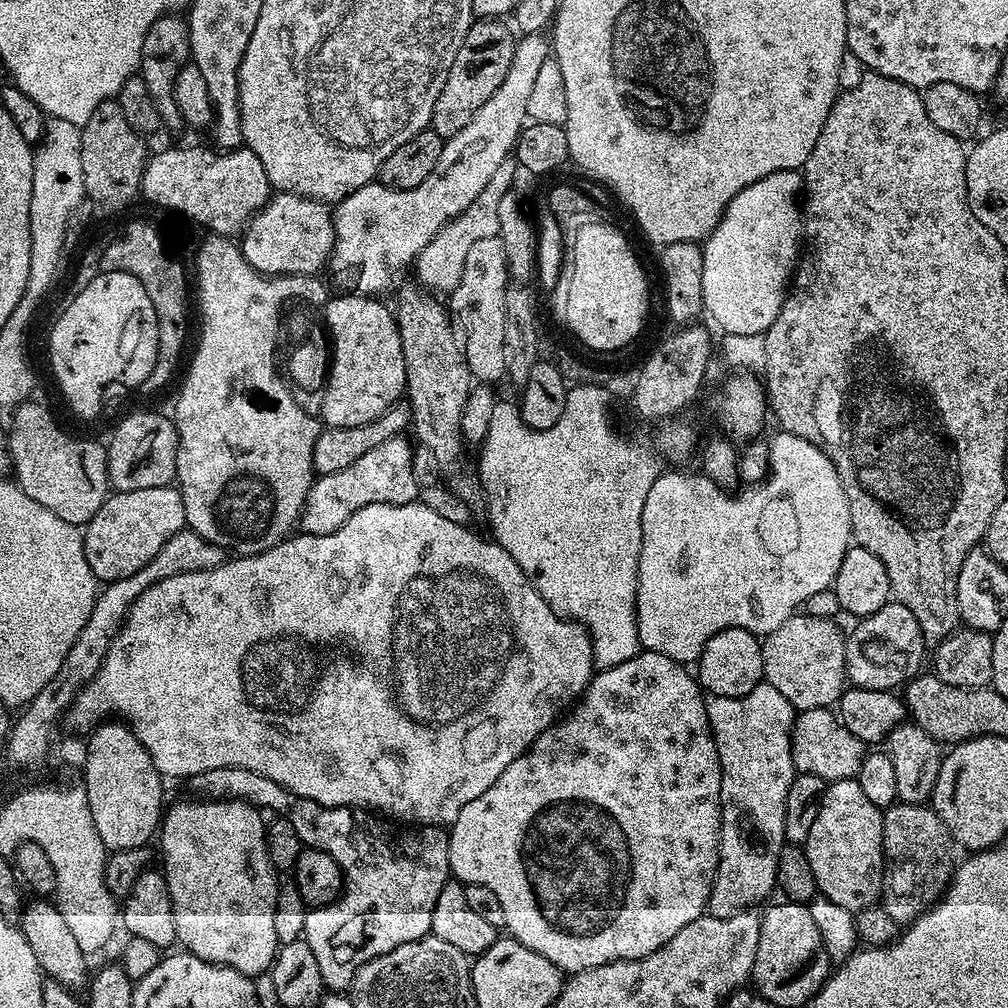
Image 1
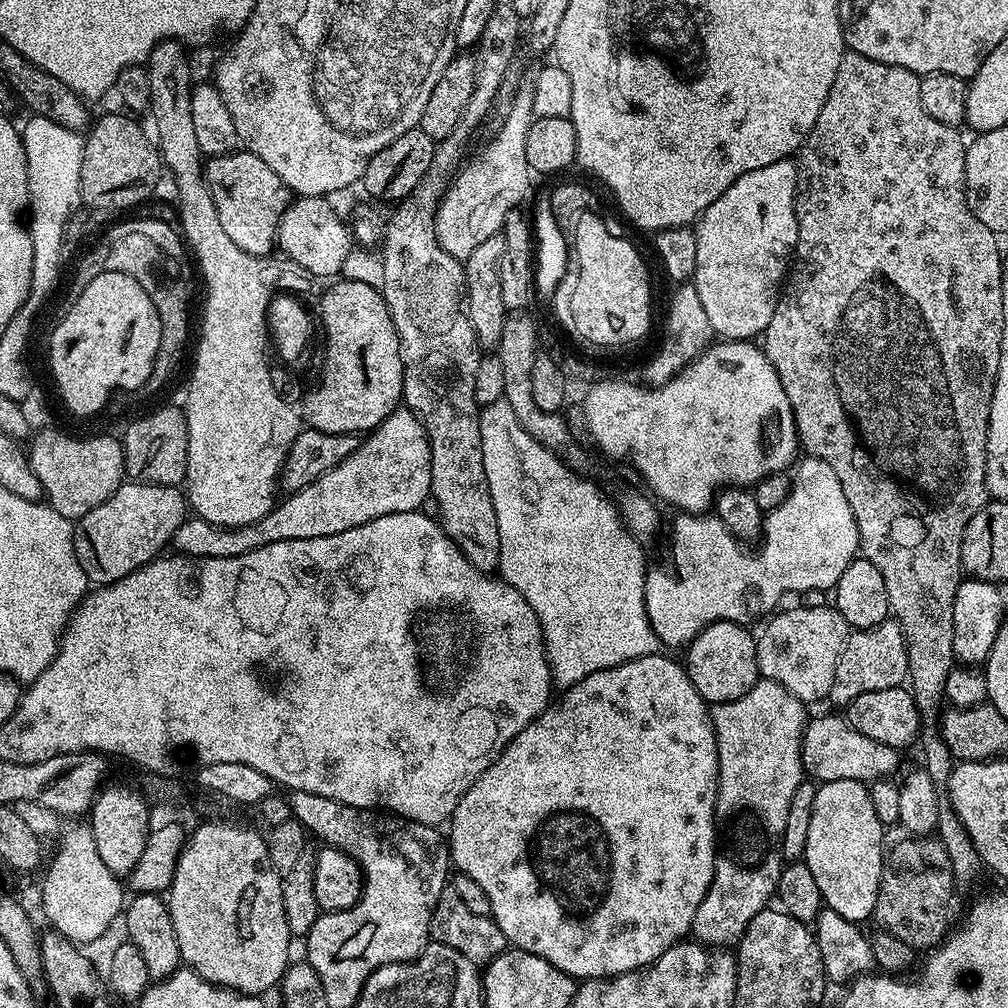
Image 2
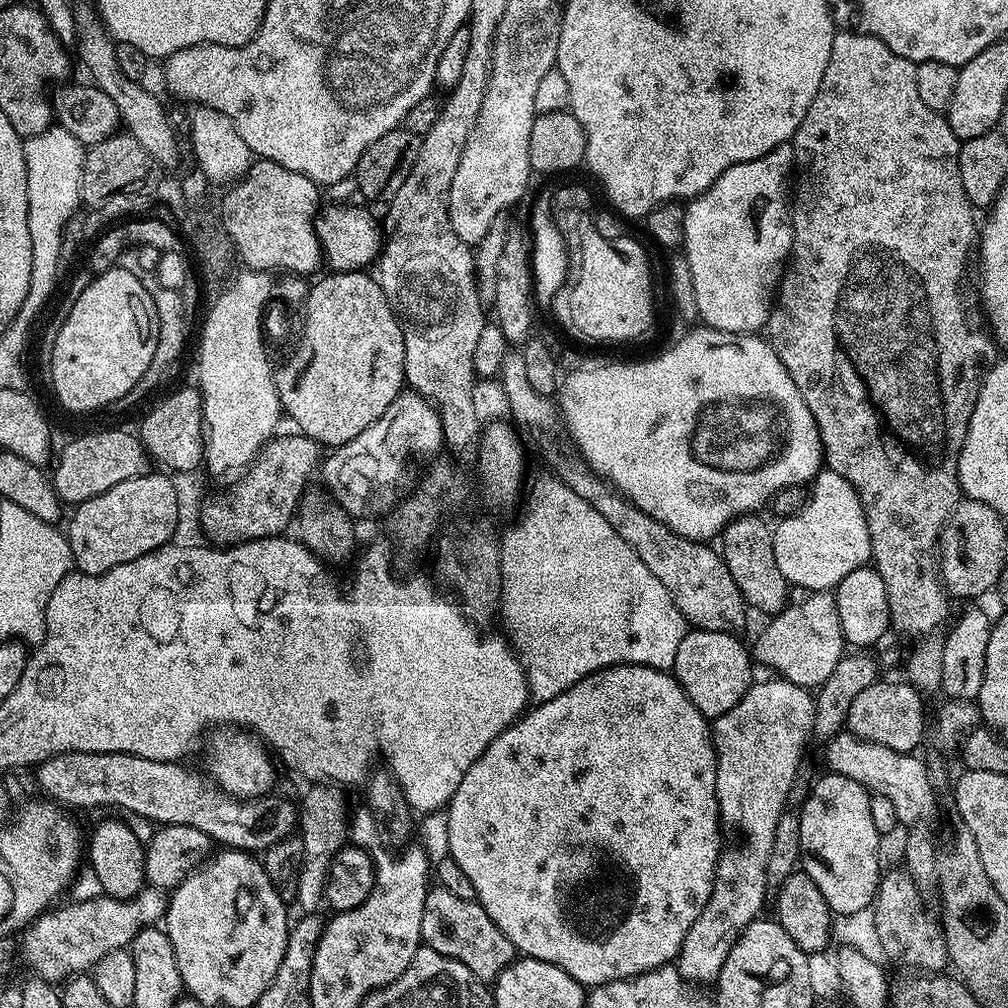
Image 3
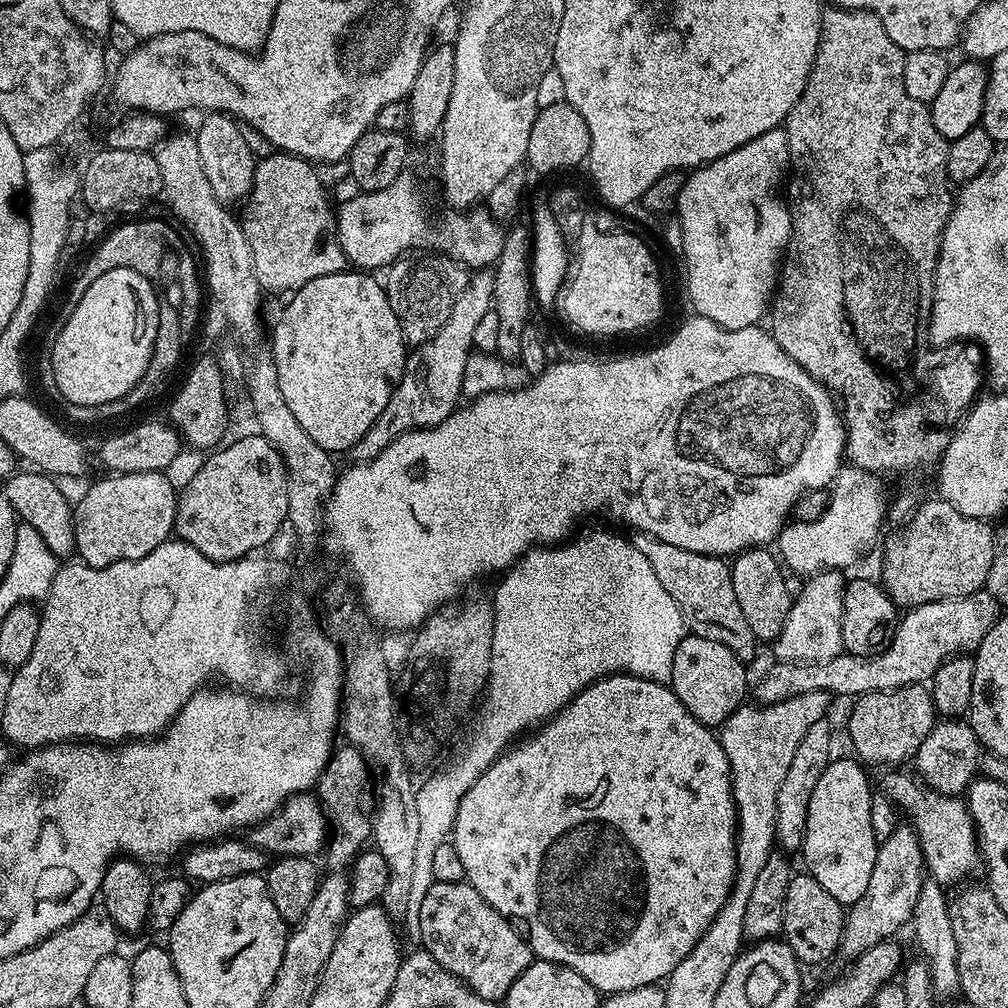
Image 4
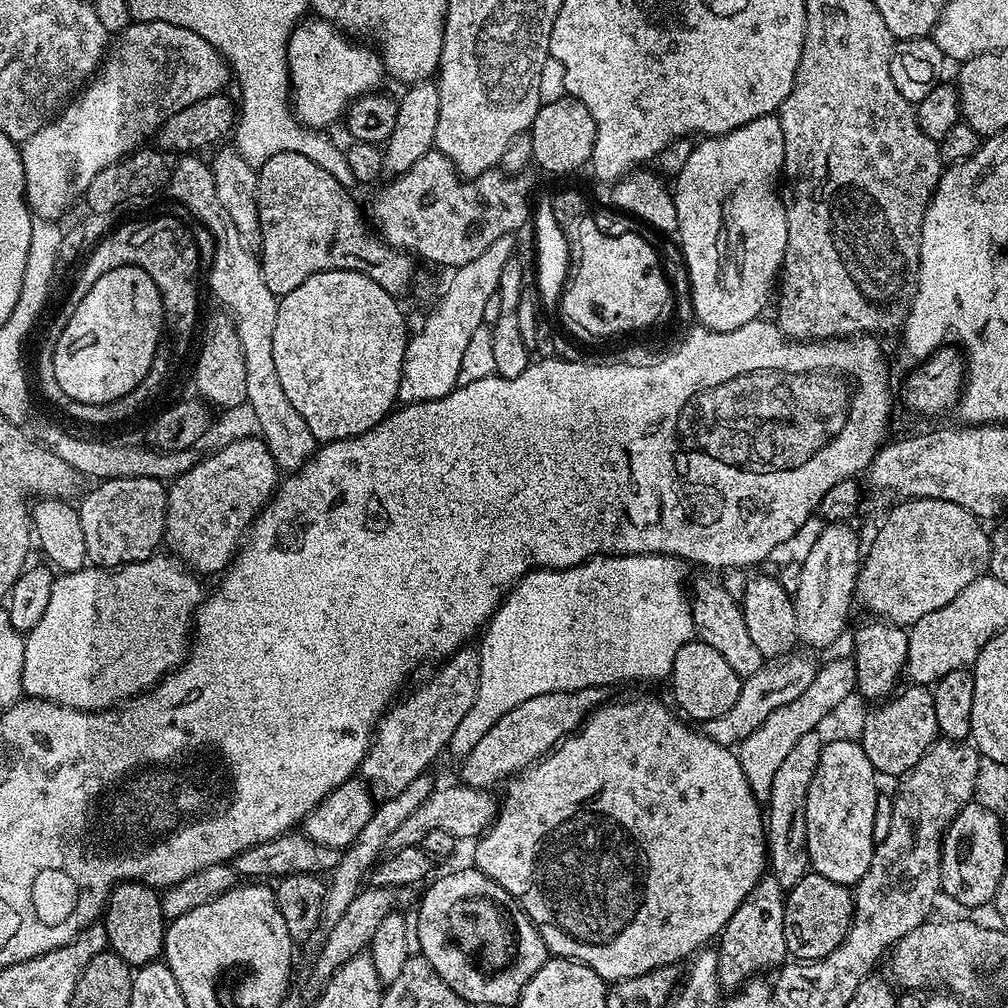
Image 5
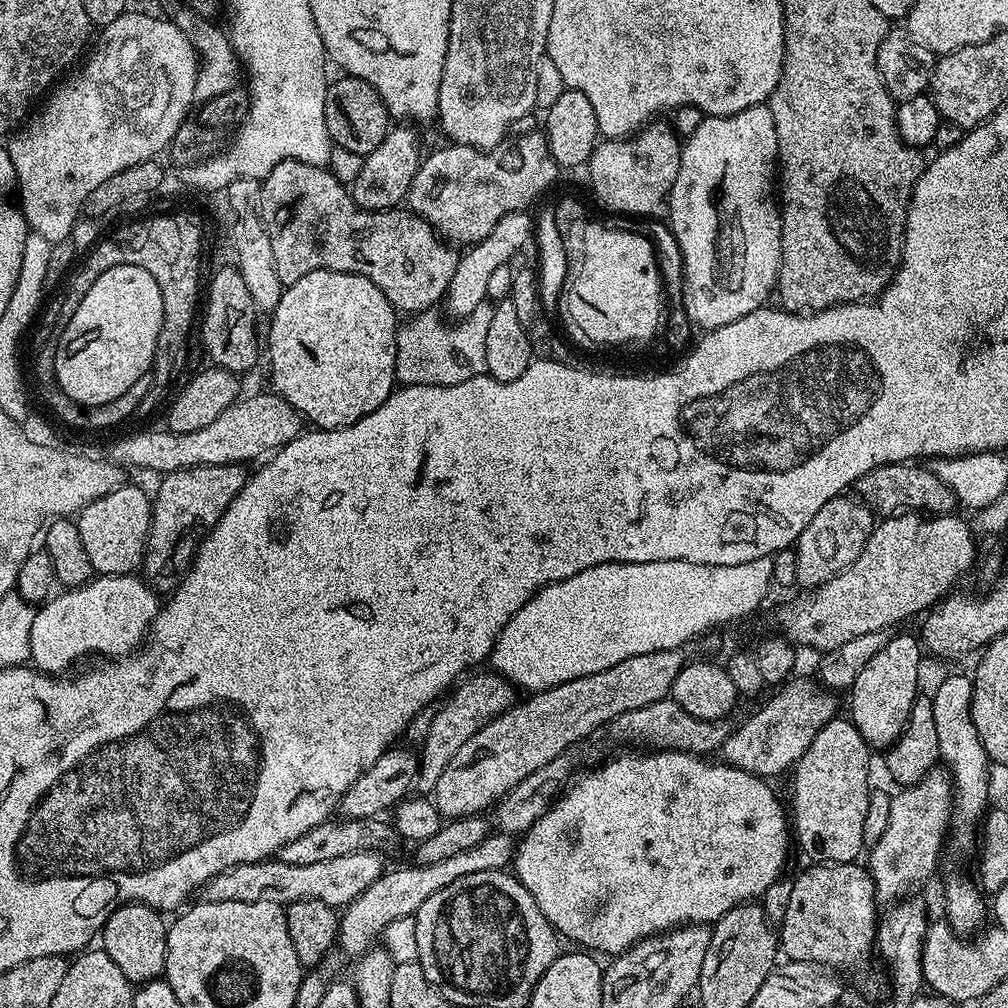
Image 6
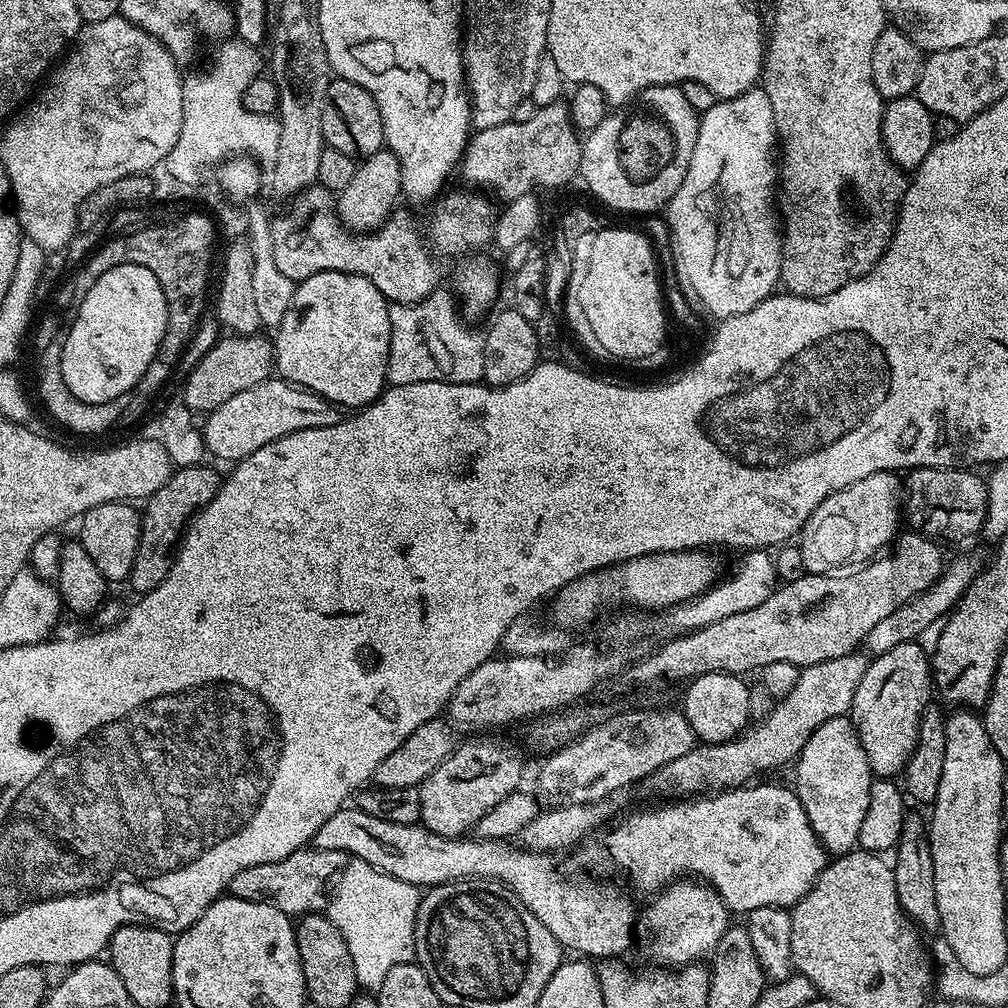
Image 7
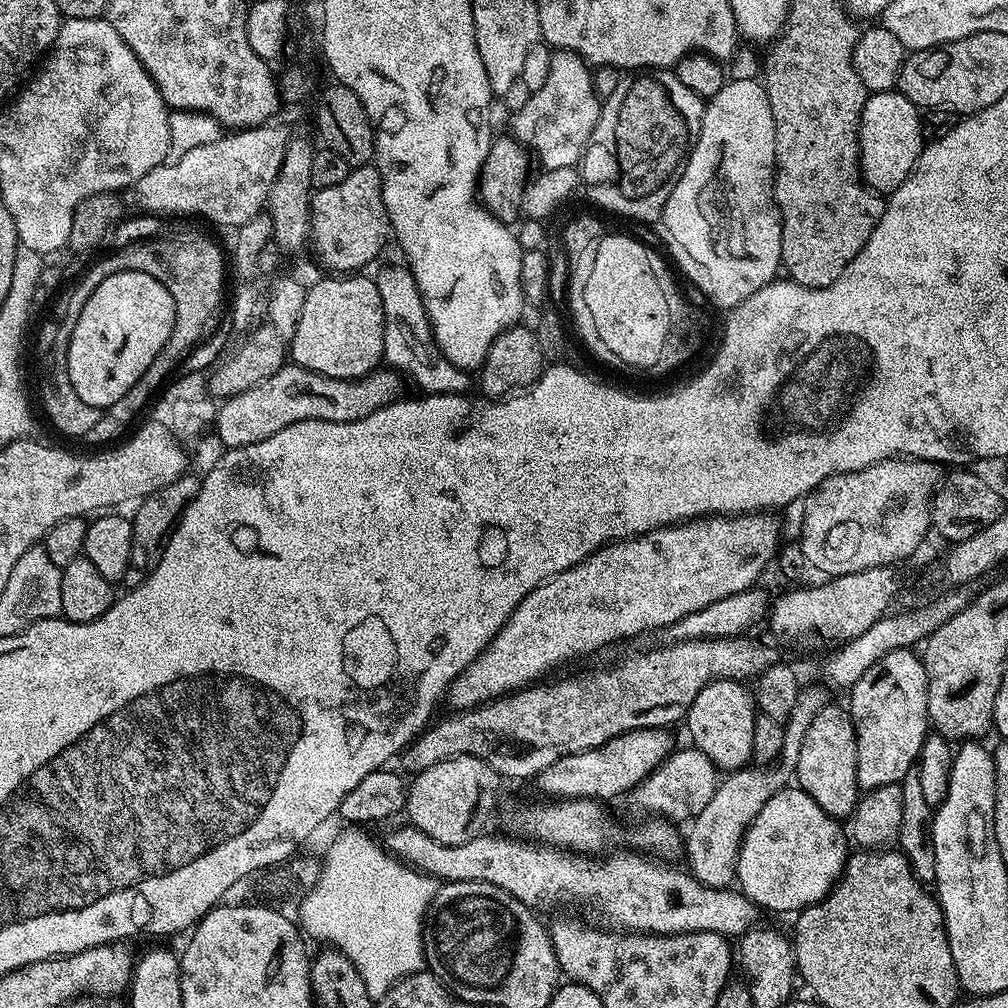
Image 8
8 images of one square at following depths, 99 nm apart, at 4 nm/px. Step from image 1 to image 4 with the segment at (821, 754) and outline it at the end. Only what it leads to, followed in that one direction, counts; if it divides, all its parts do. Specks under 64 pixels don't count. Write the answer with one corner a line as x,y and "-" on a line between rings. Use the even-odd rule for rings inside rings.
908,770
885,771
888,773
884,776
883,795
889,796
897,809
912,819
910,824
920,843
927,875
941,886
963,885
967,881
964,879
982,864
976,827
967,803
960,796
941,796
911,771
904,771

